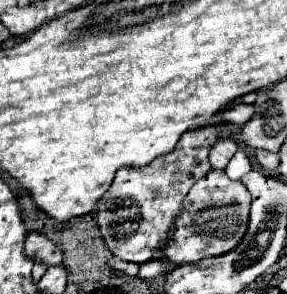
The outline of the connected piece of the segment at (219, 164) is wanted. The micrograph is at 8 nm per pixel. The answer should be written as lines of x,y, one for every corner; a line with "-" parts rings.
223,138
219,140
213,148
211,148
211,154
209,154
209,162
213,168
225,168
227,162
231,160
231,154
237,152
237,142
233,138

